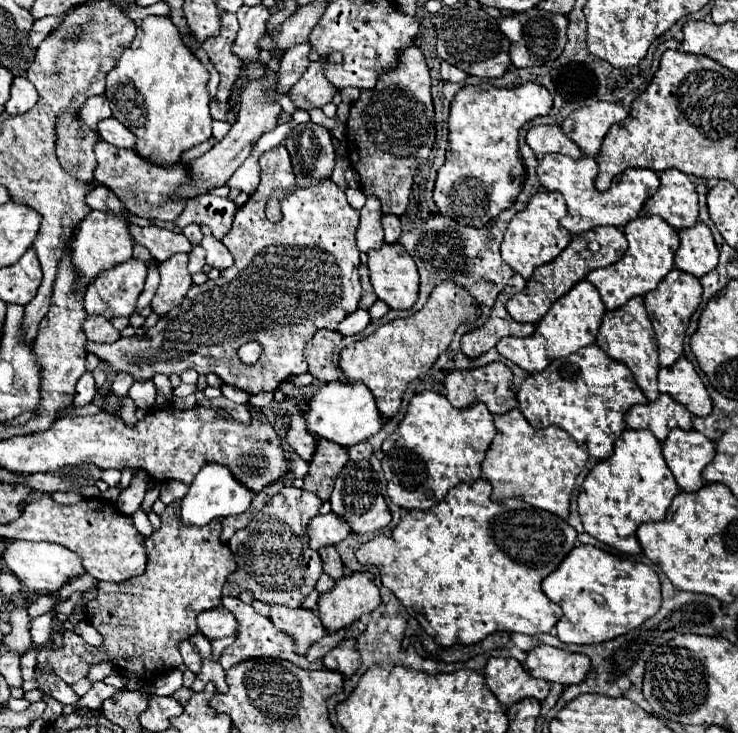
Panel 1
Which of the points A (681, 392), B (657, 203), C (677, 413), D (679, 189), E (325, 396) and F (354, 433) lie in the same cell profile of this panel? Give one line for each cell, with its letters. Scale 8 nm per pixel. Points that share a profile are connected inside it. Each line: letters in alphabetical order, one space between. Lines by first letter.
A
B D
C
E F

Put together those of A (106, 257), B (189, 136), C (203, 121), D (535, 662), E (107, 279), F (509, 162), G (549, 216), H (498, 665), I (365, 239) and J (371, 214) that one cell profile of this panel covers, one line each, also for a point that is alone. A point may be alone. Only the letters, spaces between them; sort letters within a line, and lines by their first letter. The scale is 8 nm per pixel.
A
B C
D
E
F
G
H
I J

